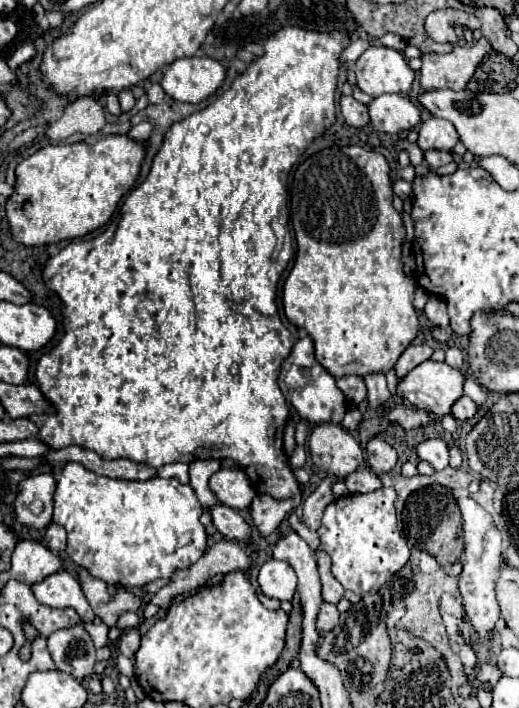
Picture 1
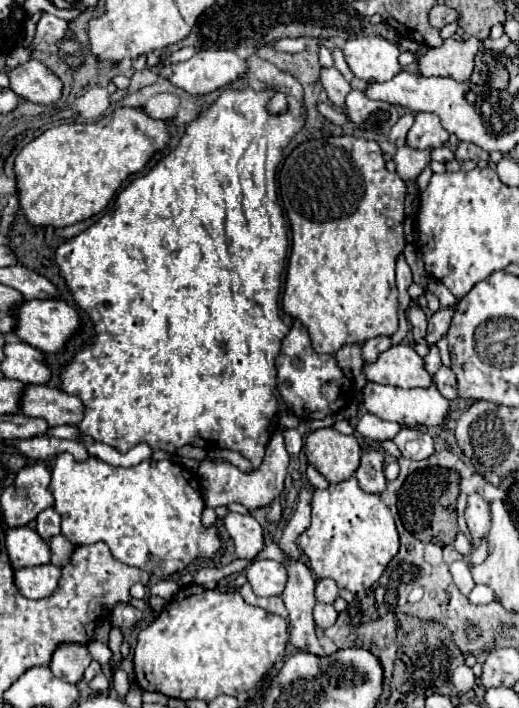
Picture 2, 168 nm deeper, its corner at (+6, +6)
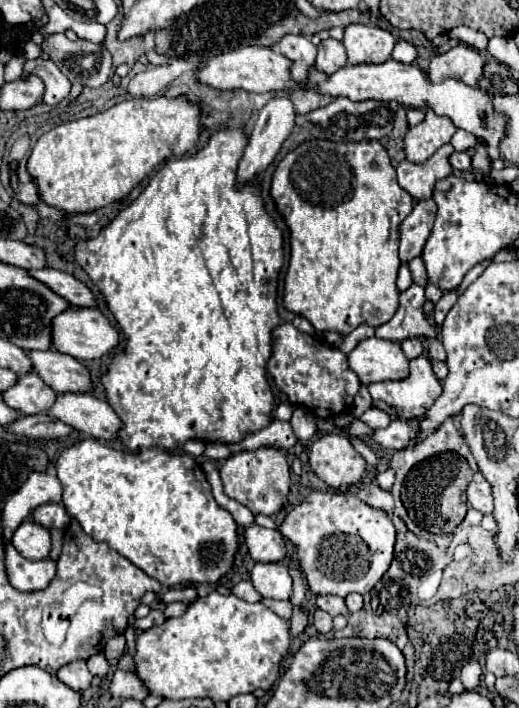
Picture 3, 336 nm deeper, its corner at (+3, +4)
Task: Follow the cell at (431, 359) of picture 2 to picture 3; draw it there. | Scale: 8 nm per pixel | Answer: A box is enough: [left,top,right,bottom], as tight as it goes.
[367,356,441,420]

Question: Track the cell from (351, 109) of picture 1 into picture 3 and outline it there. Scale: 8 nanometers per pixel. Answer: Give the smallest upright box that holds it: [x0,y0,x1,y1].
[317,38,347,74]

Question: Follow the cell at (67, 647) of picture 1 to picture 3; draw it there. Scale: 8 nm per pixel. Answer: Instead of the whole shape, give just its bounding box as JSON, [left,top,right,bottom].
[57,660,91,692]

